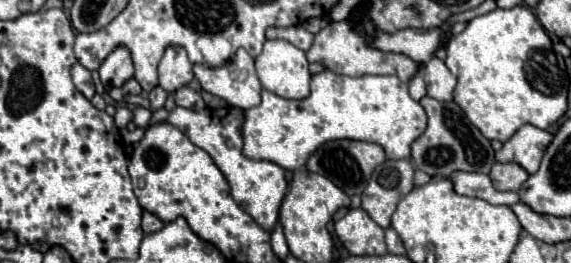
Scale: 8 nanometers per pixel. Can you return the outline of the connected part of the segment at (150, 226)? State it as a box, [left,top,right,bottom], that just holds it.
[142,211,164,233]

